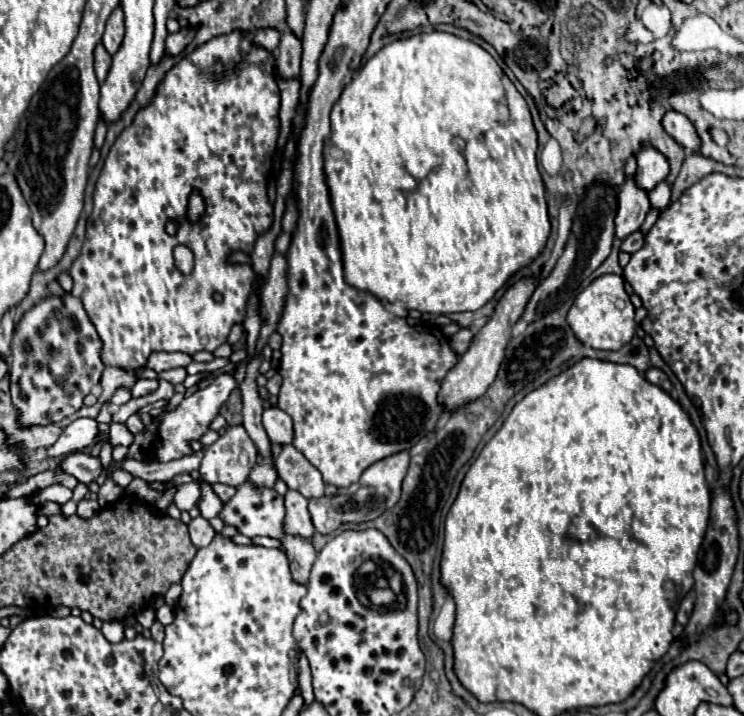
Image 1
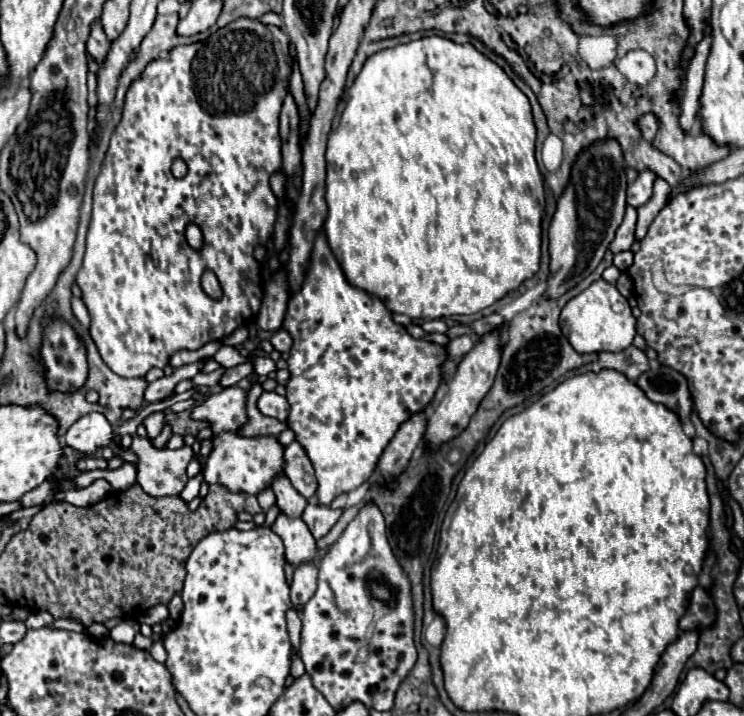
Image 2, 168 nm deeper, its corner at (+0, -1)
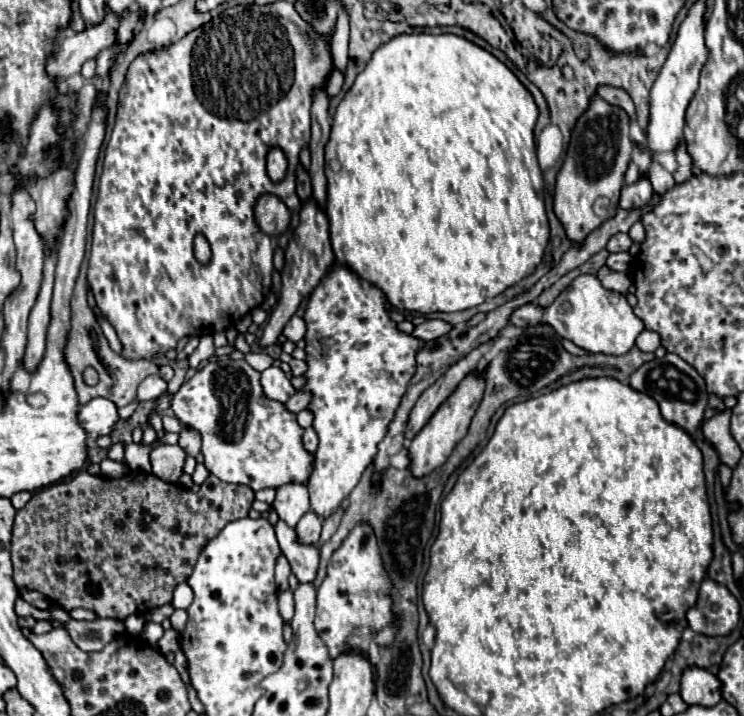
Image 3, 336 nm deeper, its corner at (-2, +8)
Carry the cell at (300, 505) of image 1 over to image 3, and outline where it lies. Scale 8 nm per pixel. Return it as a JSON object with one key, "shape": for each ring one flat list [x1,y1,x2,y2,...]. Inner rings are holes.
{"shape":[[286,522,276,524,276,538,280,544,280,550,286,554,292,574,298,578,300,584,314,582,318,572,318,548,316,546,302,546,296,540,296,532,286,526]]}

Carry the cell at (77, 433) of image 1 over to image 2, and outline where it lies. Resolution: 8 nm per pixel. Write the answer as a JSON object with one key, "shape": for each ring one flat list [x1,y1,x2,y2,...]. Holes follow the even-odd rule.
{"shape":[[90,413,80,417,64,435,68,447,92,455,100,447,112,447,112,425,102,413]]}

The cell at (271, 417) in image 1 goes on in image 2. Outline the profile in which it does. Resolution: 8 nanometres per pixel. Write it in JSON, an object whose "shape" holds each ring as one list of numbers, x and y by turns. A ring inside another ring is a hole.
{"shape":[[264,391,260,395,260,399,258,399,258,409,266,417,272,417,272,419,278,419,278,421,286,421,290,405,288,405,288,401,282,395,278,395,274,391,270,391,270,393]]}

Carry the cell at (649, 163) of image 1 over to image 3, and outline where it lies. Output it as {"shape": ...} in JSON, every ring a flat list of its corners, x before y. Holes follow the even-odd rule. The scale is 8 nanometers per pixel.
{"shape":[[640,178,638,182,622,188,620,208,624,208,624,210,640,210,640,208,646,208,646,204,648,204,650,198,652,198,652,194,654,194,654,192,652,192,650,180]]}

